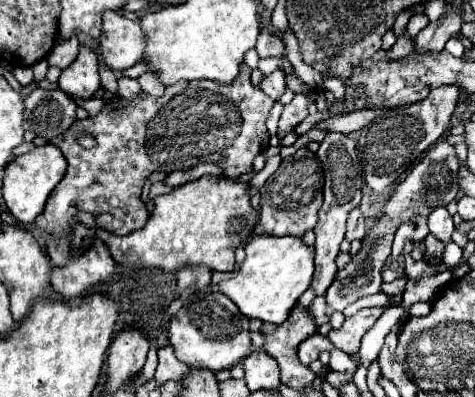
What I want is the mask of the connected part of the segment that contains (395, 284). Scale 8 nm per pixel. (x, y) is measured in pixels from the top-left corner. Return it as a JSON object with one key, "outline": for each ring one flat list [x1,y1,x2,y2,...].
{"outline":[[400,278,390,283,383,283,380,287,379,292,389,296,402,294,406,282,407,282,406,278]]}

